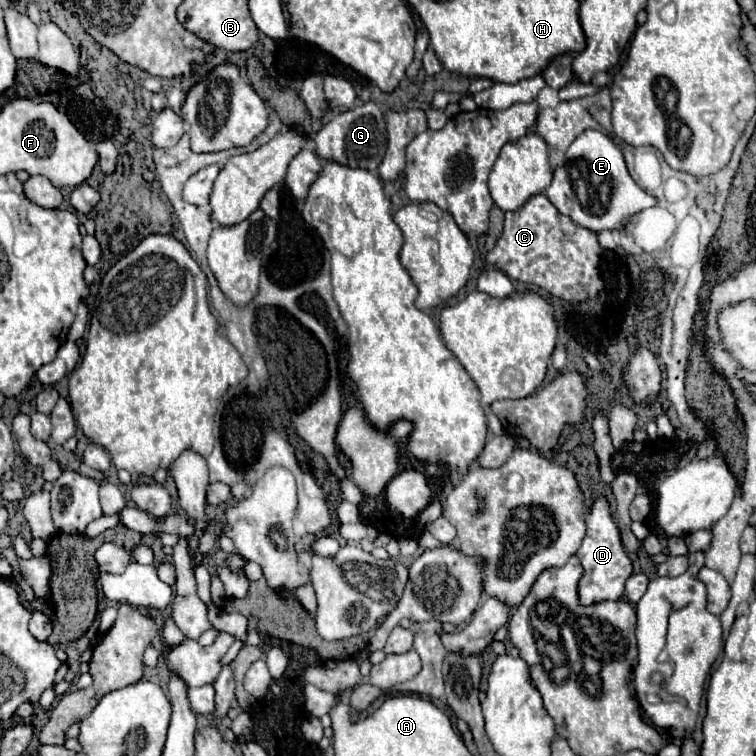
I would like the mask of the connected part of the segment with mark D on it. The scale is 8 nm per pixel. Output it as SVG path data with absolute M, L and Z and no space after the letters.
M600 497L592 505L592 509L588 509L586 525L588 525L586 537L576 553L576 557L584 567L584 577L580 579L580 587L578 587L580 603L590 605L596 601L618 601L624 595L626 579L632 575L632 561L624 551L624 545L620 541L620 531L616 527L614 517L610 515L608 501L604 497Z

